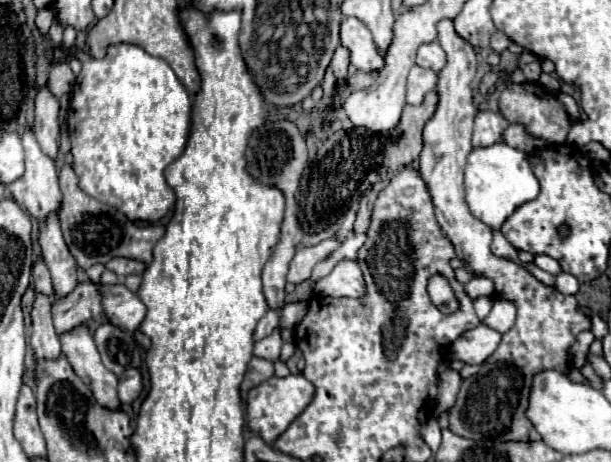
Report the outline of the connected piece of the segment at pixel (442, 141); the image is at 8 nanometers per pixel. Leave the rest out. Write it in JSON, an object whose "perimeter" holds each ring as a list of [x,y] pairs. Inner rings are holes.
{"perimeter":[[[441,20],[437,30],[437,40],[447,52],[447,66],[439,72],[437,80],[437,110],[423,130],[419,170],[429,186],[437,222],[445,236],[453,242],[457,258],[465,260],[469,270],[473,270],[477,276],[491,278],[495,282],[495,294],[517,302],[515,326],[501,338],[499,348],[483,362],[483,368],[463,380],[457,400],[449,410],[449,430],[471,440],[529,440],[531,422],[525,418],[525,406],[533,374],[537,374],[537,370],[569,372],[571,366],[567,348],[575,342],[579,332],[589,330],[591,322],[587,316],[577,312],[575,296],[565,296],[559,290],[541,284],[521,264],[515,264],[507,258],[497,258],[489,248],[491,228],[469,212],[463,188],[463,166],[469,150],[473,148],[471,128],[477,108],[473,106],[471,82],[475,78],[477,58],[473,46],[455,34],[451,20]]]}

